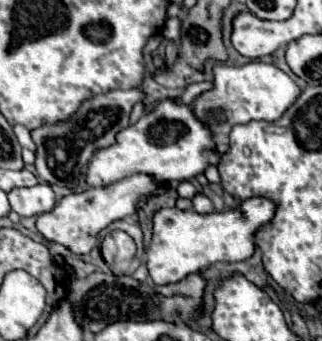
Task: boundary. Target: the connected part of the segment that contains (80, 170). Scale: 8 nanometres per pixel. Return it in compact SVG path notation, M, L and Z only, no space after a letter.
M130 88L130 90L114 90L102 96L94 96L82 104L82 108L66 120L66 124L54 124L54 126L42 126L32 132L34 144L36 144L36 170L38 180L46 182L50 186L62 186L76 190L78 184L84 178L84 170L88 160L94 156L96 150L106 148L116 142L116 134L128 126L130 112L136 102L144 102L146 94L142 88Z

